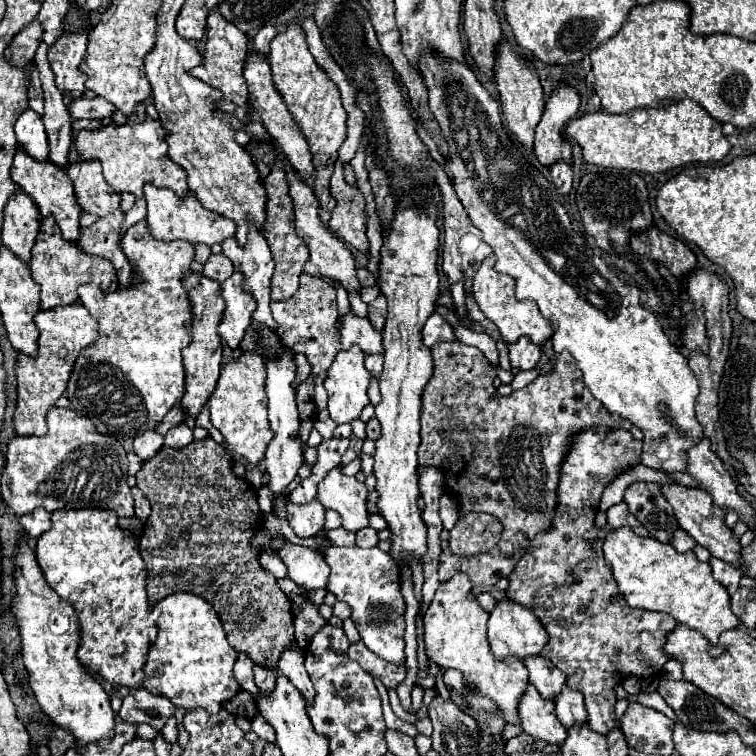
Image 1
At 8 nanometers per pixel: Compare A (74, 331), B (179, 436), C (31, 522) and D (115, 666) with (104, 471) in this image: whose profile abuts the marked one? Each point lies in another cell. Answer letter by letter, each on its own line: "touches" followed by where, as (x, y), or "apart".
A: touches (45, 424)
B: apart
C: touches (34, 509)
D: touches (86, 508)

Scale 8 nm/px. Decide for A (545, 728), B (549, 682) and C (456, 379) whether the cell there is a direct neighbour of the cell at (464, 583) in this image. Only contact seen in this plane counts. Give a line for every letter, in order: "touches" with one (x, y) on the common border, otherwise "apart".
A: touches (518, 703)
B: touches (527, 670)
C: touches (460, 572)

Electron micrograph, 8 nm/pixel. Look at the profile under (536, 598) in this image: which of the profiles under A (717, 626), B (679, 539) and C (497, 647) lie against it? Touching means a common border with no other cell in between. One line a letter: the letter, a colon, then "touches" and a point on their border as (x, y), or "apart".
A: touches (620, 590)
B: apart
C: touches (536, 617)

